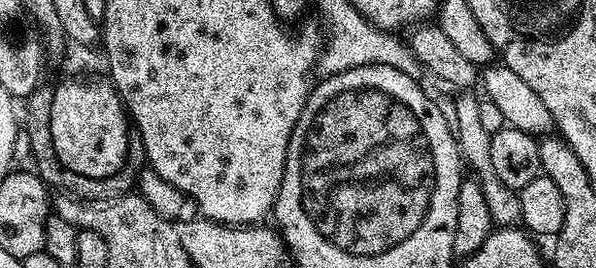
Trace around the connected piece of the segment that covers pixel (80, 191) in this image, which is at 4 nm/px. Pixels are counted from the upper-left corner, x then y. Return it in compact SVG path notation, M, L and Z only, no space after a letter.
M39 83L25 101L26 116L24 112L24 134L25 137L26 134L28 136L30 150L36 164L34 165L35 171L49 187L54 188L56 186L59 191L70 193L80 200L106 201L127 195L137 185L138 175L147 163L143 138L138 128L130 128L125 162L116 174L108 175L104 179L94 179L84 174L76 174L74 170L68 170L60 162L56 154L56 148L52 143L51 114L52 99L55 98L55 87L52 84L48 85L46 83Z

